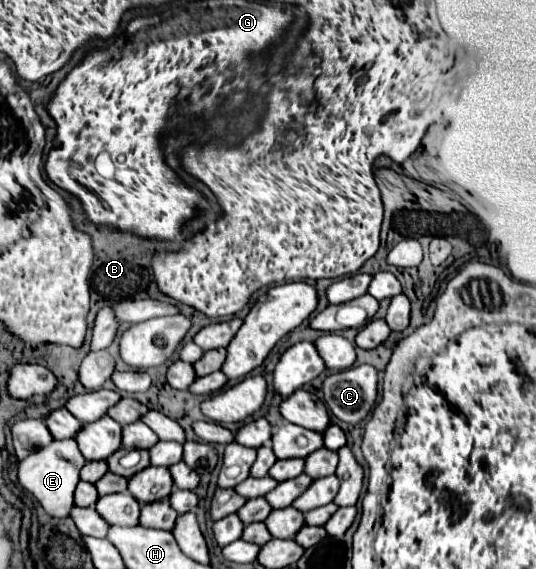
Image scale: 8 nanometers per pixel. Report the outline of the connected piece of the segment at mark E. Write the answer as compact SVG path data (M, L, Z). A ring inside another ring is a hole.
M73 438L69 440L53 440L51 446L37 450L35 454L27 456L19 462L19 482L25 490L29 490L39 504L45 508L49 516L63 518L69 516L73 508L73 492L79 482L79 472L85 466L85 458L77 448L77 442Z

